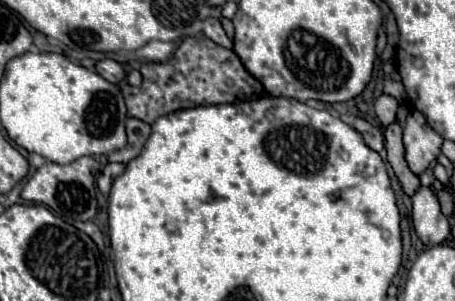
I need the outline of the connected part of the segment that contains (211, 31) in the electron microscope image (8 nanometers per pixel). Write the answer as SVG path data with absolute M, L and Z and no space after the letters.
M214 17L206 19L206 21L204 21L204 27L202 27L202 33L204 33L208 39L212 39L214 43L218 43L218 45L222 45L222 47L226 47L226 49L232 49L232 41L230 41L230 37L224 33L224 29L222 29L222 25L220 25L218 19L214 19Z

